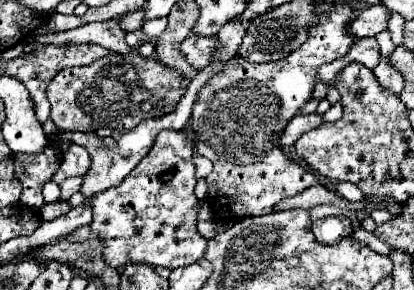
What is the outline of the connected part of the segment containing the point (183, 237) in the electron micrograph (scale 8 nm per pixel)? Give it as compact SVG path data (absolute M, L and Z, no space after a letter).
M164 130L158 134L150 152L116 188L84 198L74 194L70 206L88 204L92 208L92 232L104 248L104 262L112 268L128 264L148 264L178 268L200 260L206 240L196 230L198 198L194 196L196 176L192 164L192 140L184 132Z

